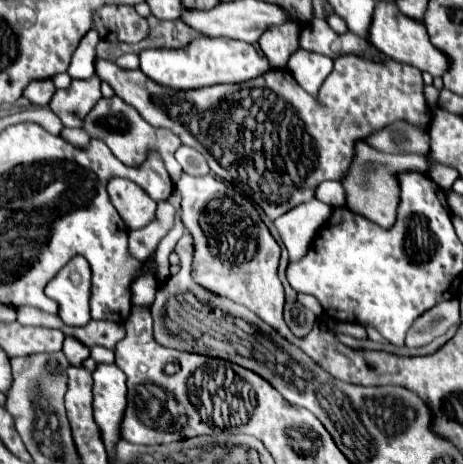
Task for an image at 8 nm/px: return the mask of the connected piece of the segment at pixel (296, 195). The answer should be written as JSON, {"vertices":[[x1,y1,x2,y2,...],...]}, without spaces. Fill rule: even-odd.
{"vertices":[[354,54,336,58,334,70,323,82,318,98,304,94,288,70,270,70,268,74,248,82,216,84,196,90,166,88,150,80,146,74,142,74,142,70,126,70,108,60,96,60,96,76,106,80,114,88,116,96,134,106,146,122,172,130,182,140,182,144,196,148,206,158,210,170,216,176,232,184,246,198,254,200,272,220,296,208,298,204,312,200,316,186,324,180,340,182,354,160,354,146,358,140,366,140,396,120,404,120,418,128,428,128,432,122,432,114,424,98,422,72,384,54,380,54,380,62]]}

